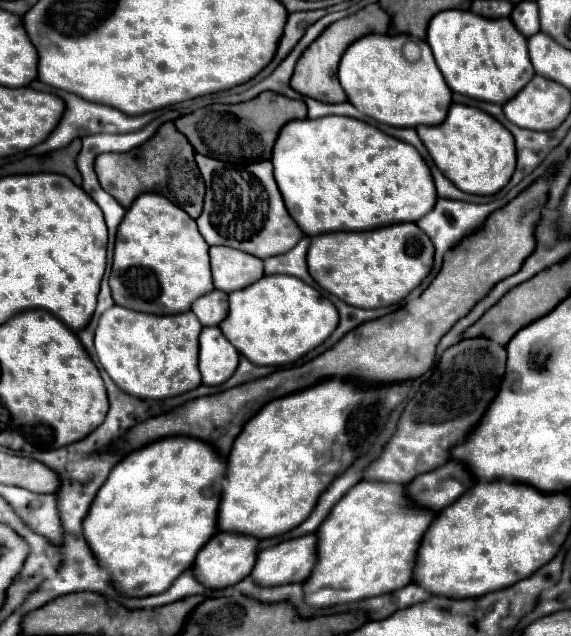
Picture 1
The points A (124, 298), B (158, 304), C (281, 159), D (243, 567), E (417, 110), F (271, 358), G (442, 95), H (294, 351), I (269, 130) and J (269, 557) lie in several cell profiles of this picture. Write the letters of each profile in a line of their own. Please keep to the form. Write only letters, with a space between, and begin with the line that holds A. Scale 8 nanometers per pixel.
A B
C
D
E G
F H
I
J

